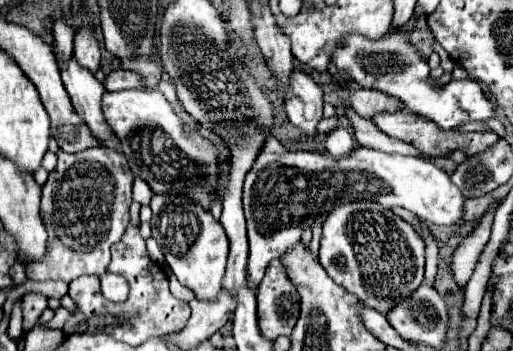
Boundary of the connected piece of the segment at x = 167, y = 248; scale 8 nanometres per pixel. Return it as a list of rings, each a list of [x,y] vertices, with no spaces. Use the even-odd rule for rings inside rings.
[[[152,197],[152,237],[158,241],[158,245],[164,251],[166,263],[172,269],[172,273],[178,277],[178,281],[186,287],[190,287],[196,295],[196,299],[202,301],[216,301],[218,293],[222,291],[222,279],[224,279],[224,267],[228,257],[228,241],[222,225],[200,205],[194,205],[192,201],[186,201],[186,197]]]

